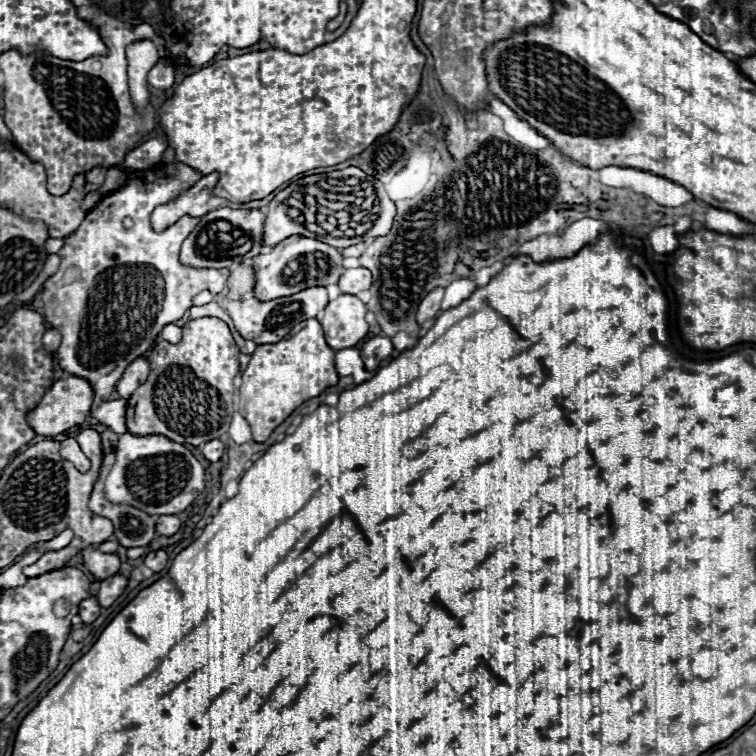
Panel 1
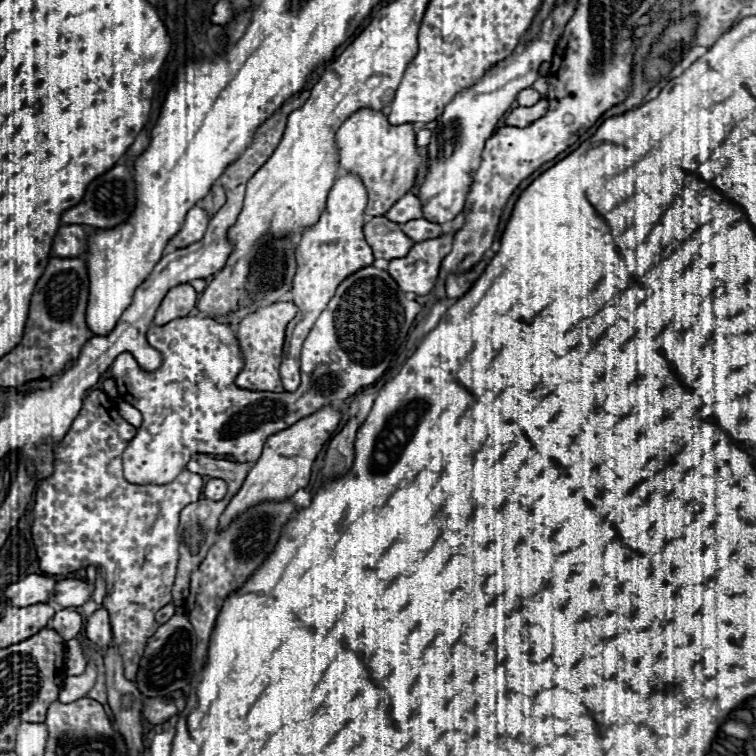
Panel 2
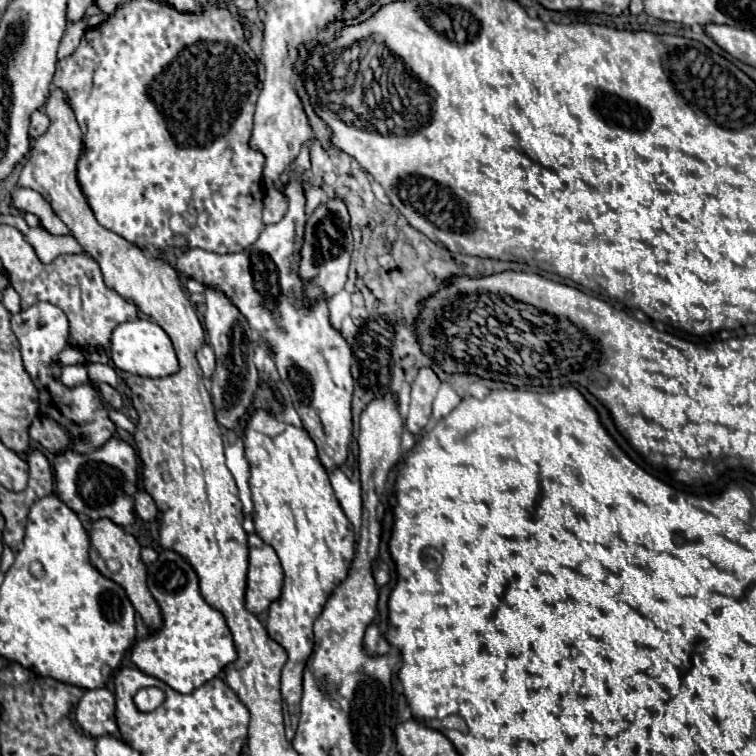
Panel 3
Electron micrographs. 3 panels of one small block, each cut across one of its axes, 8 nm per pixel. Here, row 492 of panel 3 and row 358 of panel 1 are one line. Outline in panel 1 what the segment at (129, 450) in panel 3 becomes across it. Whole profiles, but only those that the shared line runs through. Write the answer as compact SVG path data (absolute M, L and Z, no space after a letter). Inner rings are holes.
M176 162L174 164L174 174L158 176L156 168L146 168L146 170L136 170L130 174L128 182L118 190L108 196L104 196L84 218L80 228L72 232L70 236L64 238L64 248L58 252L60 256L60 268L54 276L50 276L44 282L44 292L42 292L42 302L44 302L44 318L50 324L50 328L56 328L62 334L62 344L58 348L58 364L62 366L64 372L72 376L82 376L86 378L96 396L94 396L94 408L98 408L100 402L108 400L110 392L114 390L116 382L128 368L128 364L146 354L164 324L178 322L190 308L192 308L192 298L198 296L202 290L210 290L212 294L218 294L224 290L226 280L230 270L228 268L192 268L184 266L180 262L180 246L182 242L192 234L192 230L198 226L200 218L194 216L184 216L176 224L164 228L162 232L156 232L150 226L150 214L154 212L156 206L174 202L180 194L184 194L188 188L192 188L204 174ZM130 218L132 226L124 228L124 220ZM114 266L128 266L128 268L114 268ZM150 266L150 268L144 268ZM150 340L150 342L146 342ZM122 342L122 344L120 344Z

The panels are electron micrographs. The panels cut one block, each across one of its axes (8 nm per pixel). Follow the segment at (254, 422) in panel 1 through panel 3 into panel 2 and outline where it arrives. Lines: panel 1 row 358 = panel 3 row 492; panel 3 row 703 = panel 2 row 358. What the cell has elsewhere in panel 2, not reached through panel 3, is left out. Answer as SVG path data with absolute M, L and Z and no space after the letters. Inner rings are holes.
M344 174L340 176L328 198L326 206L314 226L310 226L304 234L302 240L296 248L296 276L292 280L292 302L298 306L296 318L288 324L286 330L286 348L284 348L284 360L280 366L280 376L286 392L294 392L300 386L300 350L302 342L308 336L312 324L320 316L320 312L328 306L330 298L334 296L338 284L346 280L352 272L372 266L374 256L370 246L364 240L362 226L364 226L364 208L366 208L368 196L366 190L354 174Z

